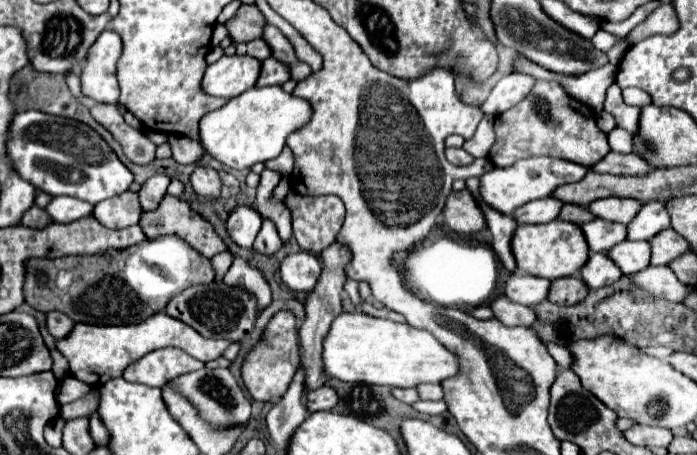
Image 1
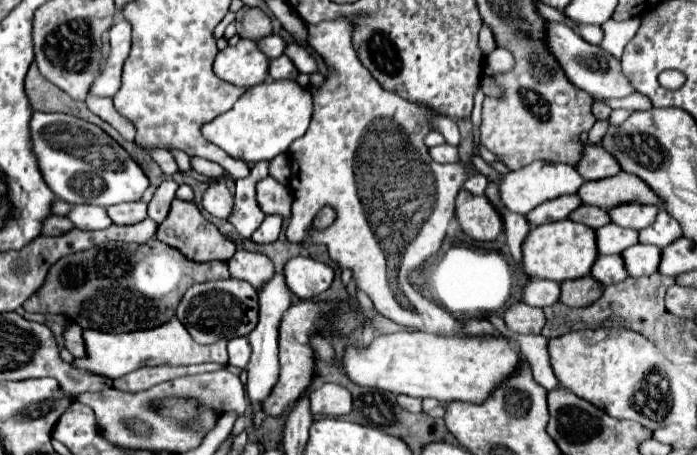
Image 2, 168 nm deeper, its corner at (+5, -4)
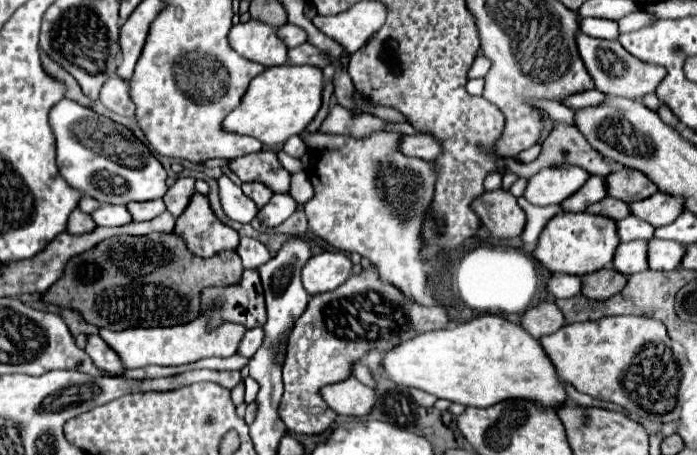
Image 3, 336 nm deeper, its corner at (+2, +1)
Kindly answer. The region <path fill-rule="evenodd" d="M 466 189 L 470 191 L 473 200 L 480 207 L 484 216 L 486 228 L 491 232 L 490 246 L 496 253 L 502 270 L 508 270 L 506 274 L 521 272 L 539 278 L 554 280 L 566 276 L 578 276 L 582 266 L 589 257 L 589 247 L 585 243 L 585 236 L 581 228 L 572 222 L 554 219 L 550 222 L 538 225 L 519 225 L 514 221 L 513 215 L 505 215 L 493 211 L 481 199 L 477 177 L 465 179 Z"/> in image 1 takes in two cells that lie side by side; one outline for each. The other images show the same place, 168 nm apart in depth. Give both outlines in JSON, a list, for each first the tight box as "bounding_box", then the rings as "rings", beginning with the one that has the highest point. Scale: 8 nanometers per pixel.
[{"bounding_box":[465,177,519,274],"rings":[[[477,177],[465,179],[466,189],[470,191],[473,200],[477,202],[477,207],[480,207],[481,215],[484,216],[486,228],[491,232],[490,246],[493,252],[496,253],[502,270],[508,270],[506,274],[516,272],[516,262],[510,247],[511,238],[514,235],[516,227],[519,226],[514,221],[513,215],[505,215],[500,212],[493,211],[481,199],[479,183]]]},{"bounding_box":[510,219,589,280],"rings":[[[554,219],[538,225],[519,225],[510,244],[516,262],[516,272],[554,280],[566,276],[578,276],[589,257],[589,247],[581,228],[572,222]]]}]

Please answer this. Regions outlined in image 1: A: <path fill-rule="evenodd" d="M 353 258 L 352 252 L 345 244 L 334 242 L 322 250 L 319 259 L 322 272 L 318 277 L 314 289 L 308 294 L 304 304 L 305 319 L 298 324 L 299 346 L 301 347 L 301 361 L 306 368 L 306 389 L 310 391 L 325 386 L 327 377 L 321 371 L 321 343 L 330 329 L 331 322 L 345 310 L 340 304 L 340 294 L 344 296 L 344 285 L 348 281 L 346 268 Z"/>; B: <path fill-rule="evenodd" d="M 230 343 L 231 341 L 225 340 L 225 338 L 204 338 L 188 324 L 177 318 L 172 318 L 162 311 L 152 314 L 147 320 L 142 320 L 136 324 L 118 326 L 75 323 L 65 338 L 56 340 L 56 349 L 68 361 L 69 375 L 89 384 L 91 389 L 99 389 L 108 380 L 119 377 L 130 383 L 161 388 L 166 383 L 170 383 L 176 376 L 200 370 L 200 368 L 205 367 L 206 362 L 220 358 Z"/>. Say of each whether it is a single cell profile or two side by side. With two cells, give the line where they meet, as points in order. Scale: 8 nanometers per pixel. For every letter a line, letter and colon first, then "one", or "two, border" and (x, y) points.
A: one
B: two, border (204, 363), (177, 347), (166, 346), (139, 356), (123, 370), (122, 376)

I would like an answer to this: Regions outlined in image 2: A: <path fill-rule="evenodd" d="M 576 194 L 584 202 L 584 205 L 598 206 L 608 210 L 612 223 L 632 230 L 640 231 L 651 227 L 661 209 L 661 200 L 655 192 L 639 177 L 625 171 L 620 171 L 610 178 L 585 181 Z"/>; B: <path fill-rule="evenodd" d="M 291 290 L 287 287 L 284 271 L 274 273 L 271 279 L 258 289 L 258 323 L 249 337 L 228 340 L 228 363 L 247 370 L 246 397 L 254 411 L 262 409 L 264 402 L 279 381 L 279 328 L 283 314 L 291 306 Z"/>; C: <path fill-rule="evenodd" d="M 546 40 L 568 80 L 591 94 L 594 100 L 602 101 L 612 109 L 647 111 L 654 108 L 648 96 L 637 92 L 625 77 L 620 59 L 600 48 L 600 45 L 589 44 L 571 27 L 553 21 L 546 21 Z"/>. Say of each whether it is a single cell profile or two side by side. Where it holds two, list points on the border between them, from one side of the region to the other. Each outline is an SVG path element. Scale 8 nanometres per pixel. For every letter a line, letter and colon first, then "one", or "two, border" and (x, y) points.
A: two, border (660, 205), (631, 202), (615, 205), (608, 211)
B: two, border (248, 337), (251, 352), (246, 367)
C: two, border (635, 91), (623, 97), (603, 98), (601, 100)

